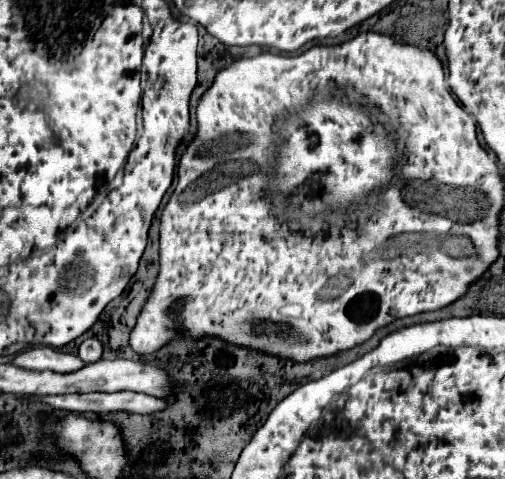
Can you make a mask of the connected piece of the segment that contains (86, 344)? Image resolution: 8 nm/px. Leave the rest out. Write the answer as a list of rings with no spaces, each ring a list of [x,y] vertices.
[[[86,338],[86,340],[80,344],[78,356],[80,356],[84,362],[88,362],[88,364],[100,360],[100,356],[102,356],[102,344],[100,344],[100,340],[96,340],[96,338]]]

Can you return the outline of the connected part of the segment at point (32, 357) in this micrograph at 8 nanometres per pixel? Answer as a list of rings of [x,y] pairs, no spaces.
[[[50,346],[26,350],[14,358],[14,364],[28,370],[50,370],[58,374],[70,374],[86,366],[78,356],[54,350]]]

